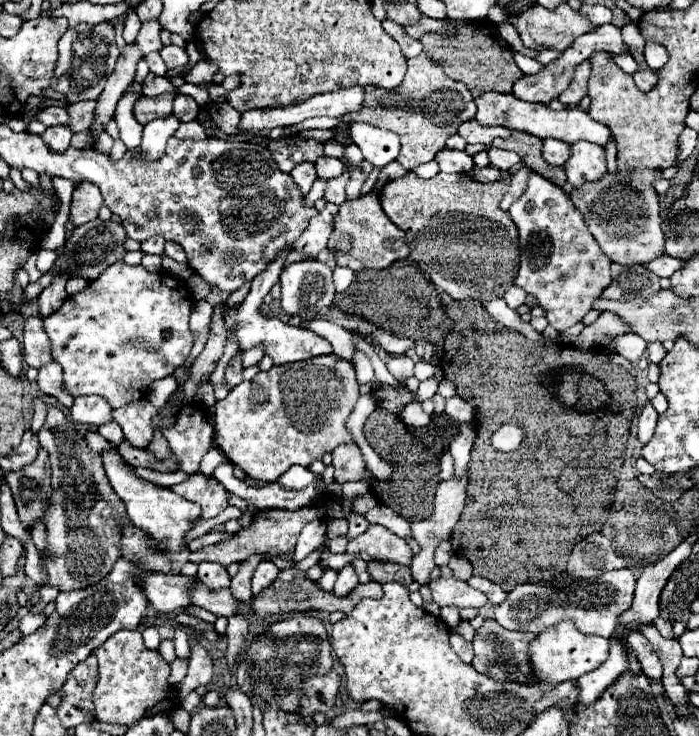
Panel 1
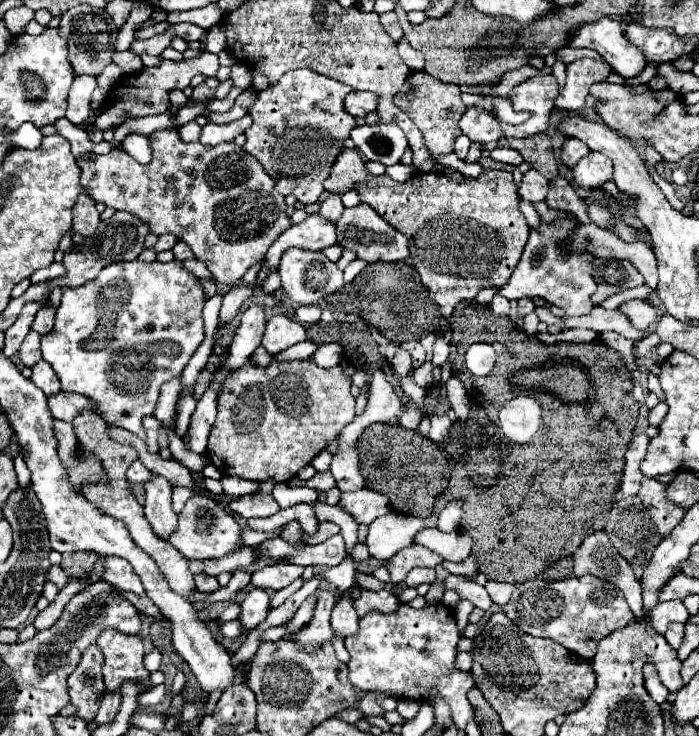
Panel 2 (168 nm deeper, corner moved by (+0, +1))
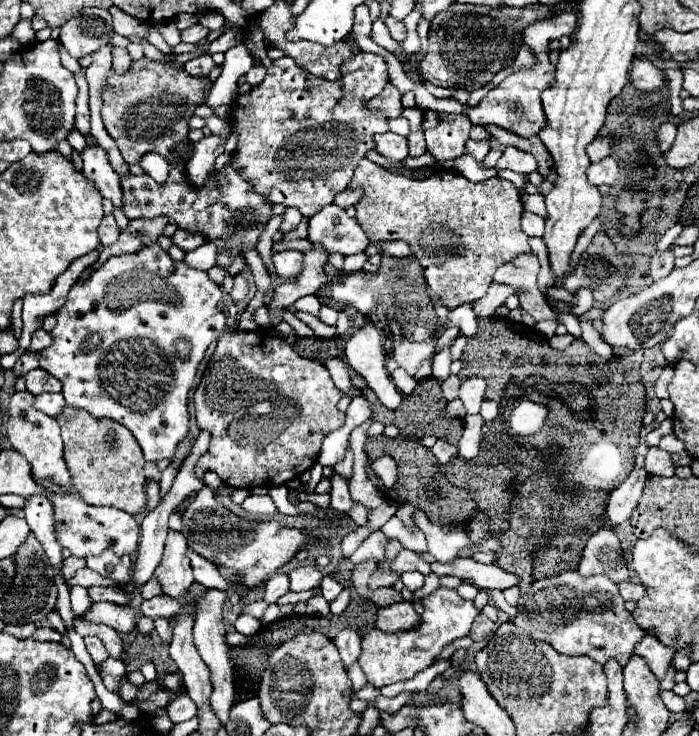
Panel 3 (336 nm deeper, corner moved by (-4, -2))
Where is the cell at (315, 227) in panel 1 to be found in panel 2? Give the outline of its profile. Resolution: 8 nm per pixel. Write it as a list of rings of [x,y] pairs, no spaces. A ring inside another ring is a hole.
[[[328,196],[328,198],[320,204],[320,214],[326,216],[328,220],[334,220],[334,222],[342,216],[342,210],[344,210],[344,206],[342,206],[340,196]]]

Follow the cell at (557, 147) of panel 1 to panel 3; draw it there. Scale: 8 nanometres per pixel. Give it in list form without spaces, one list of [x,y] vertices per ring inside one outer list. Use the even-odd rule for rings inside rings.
[[[596,139],[596,141],[592,141],[586,147],[586,153],[588,153],[590,161],[596,163],[596,161],[600,161],[600,159],[604,159],[604,157],[610,155],[610,141],[608,139]]]

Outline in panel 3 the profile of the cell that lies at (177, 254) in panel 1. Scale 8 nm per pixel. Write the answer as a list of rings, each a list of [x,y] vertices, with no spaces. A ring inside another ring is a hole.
[[[204,243],[202,247],[186,253],[184,263],[186,263],[188,267],[202,269],[202,271],[214,267],[214,263],[216,263],[216,247],[214,247],[214,243]]]

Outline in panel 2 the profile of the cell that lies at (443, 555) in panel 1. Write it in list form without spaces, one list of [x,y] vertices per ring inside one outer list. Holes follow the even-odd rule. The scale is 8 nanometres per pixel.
[[[468,556],[464,562],[460,564],[454,564],[454,562],[444,562],[442,564],[450,574],[458,574],[458,576],[466,576],[470,580],[476,580],[478,576],[478,564],[476,564],[476,558],[474,556]]]

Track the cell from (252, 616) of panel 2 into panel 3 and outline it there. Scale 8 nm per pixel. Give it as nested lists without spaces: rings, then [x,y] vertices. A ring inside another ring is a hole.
[[[286,573],[276,575],[276,577],[272,577],[272,579],[266,583],[262,601],[266,601],[268,605],[270,605],[270,603],[276,603],[278,597],[282,597],[286,591],[290,591],[290,581],[288,581]]]

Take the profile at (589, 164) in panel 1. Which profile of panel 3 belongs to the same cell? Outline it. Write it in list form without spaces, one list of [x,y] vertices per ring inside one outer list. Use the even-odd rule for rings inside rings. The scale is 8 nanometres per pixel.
[[[606,157],[588,167],[588,181],[596,187],[614,185],[616,179],[618,179],[618,163],[612,157]]]

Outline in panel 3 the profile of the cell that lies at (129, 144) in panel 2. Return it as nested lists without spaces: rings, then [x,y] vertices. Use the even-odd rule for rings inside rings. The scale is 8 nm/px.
[[[152,151],[142,157],[140,167],[142,167],[156,183],[164,183],[166,177],[168,177],[168,169],[170,169],[168,163],[166,163],[166,159],[162,159],[162,155],[152,153]]]

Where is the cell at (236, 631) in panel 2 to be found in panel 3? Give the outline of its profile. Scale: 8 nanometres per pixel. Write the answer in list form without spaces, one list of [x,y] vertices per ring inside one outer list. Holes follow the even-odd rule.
[[[240,615],[240,617],[236,619],[234,627],[236,627],[236,631],[242,633],[242,635],[256,635],[258,629],[260,629],[260,621],[254,619],[254,617],[250,617],[250,615]]]

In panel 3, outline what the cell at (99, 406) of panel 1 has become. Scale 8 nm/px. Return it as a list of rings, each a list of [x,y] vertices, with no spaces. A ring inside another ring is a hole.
[[[42,393],[36,397],[34,407],[50,417],[58,417],[66,407],[66,401],[62,399],[62,393]]]

